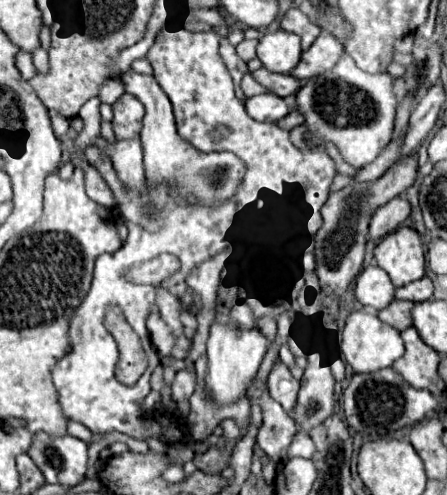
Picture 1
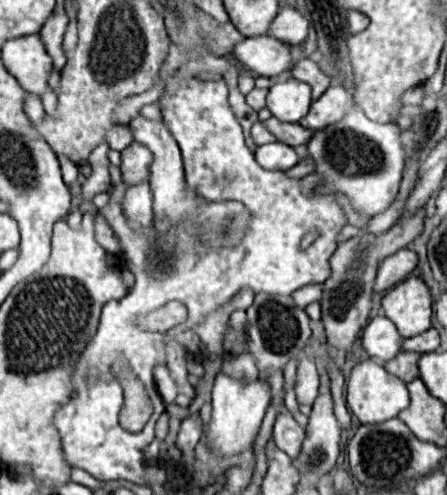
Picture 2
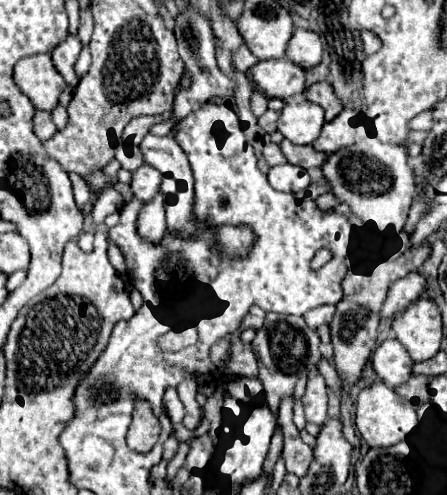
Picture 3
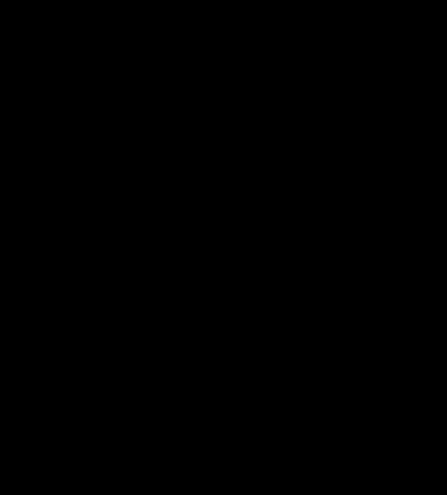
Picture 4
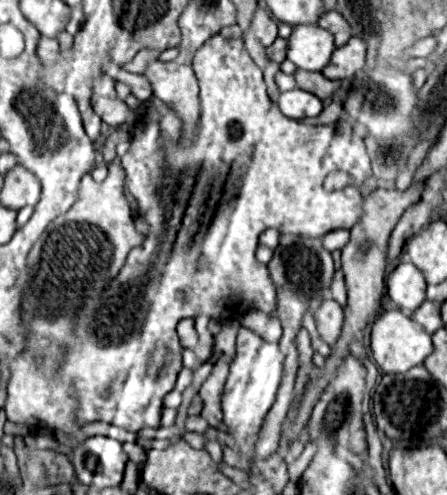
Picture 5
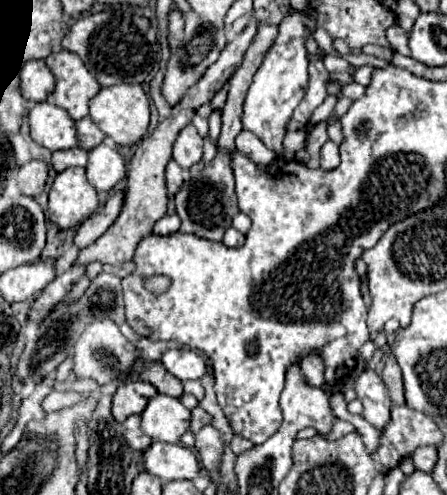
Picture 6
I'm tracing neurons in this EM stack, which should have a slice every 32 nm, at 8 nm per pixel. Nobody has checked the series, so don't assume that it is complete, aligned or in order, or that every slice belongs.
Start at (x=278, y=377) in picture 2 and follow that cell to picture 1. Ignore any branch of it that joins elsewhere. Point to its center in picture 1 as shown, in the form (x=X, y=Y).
(x=267, y=324)

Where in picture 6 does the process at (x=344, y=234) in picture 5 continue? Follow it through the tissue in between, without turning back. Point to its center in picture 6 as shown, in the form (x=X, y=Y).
(x=164, y=226)

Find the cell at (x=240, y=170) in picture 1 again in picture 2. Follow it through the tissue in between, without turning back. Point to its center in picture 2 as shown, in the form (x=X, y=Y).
(x=222, y=225)

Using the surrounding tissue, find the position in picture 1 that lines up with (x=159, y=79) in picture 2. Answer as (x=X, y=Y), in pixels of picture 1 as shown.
(x=148, y=32)

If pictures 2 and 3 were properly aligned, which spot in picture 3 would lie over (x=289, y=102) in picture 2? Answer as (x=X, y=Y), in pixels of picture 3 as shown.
(x=301, y=124)

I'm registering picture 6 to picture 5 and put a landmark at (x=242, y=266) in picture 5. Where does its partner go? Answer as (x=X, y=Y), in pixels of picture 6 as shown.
(x=265, y=212)

